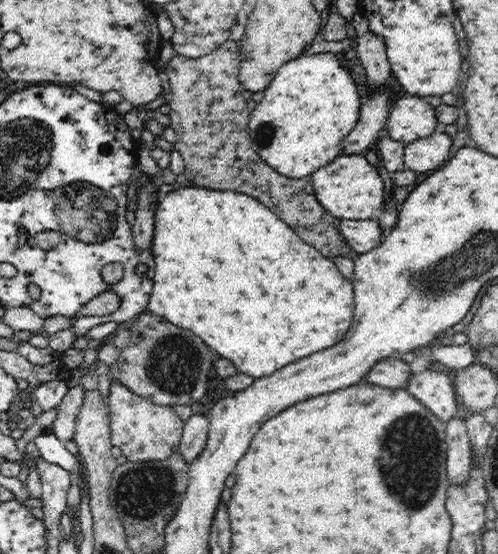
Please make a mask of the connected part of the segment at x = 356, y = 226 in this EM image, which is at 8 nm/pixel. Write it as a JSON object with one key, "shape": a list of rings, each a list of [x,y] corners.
{"shape":[[[375,217],[369,220],[341,220],[338,224],[338,235],[357,255],[377,248],[382,240],[382,232]]]}

